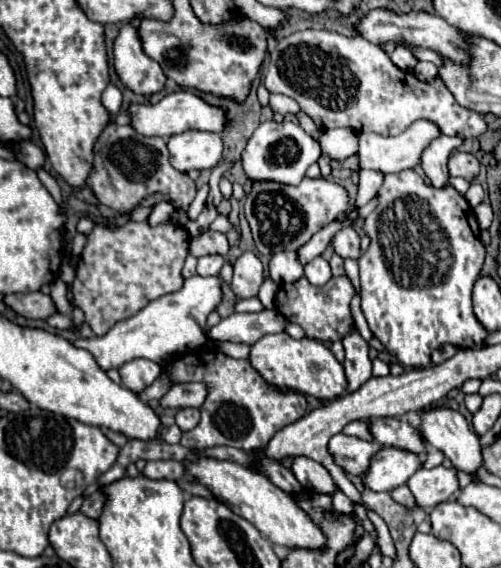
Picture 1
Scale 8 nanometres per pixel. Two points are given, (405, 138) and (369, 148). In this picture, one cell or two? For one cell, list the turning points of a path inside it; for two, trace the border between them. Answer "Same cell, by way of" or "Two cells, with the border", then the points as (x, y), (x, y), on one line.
Same cell, by way of (387, 144)

